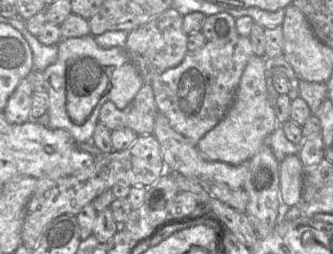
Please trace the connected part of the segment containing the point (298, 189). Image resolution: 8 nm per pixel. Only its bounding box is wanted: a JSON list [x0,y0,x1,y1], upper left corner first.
[280,155,304,206]

